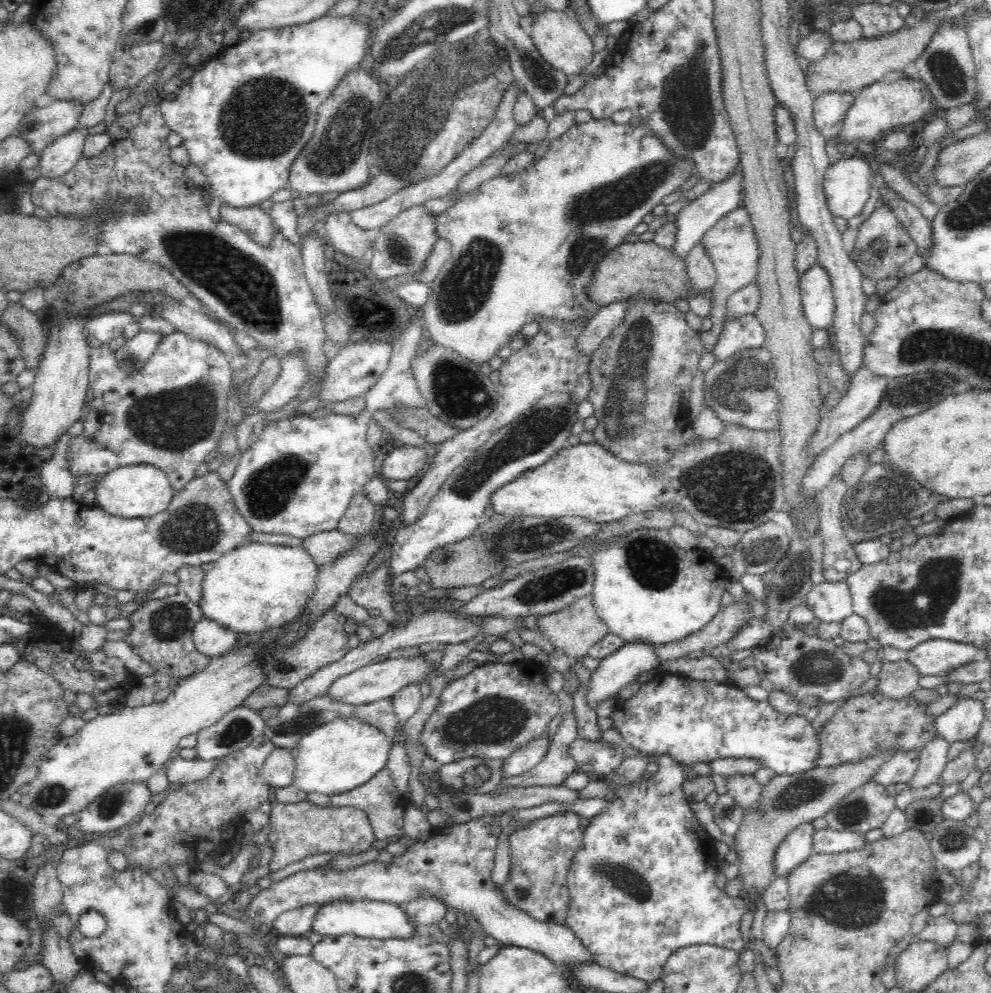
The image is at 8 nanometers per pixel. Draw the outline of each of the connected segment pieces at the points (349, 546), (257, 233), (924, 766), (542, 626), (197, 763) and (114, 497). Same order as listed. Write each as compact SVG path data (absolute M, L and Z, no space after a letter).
M337 528L328 532L317 532L303 540L301 548L308 552L318 567L322 567L356 548L359 536L346 534Z
M222 202L219 211L222 221L240 227L254 242L266 246L272 240L275 229L260 205L230 206Z
M940 735L928 740L920 751L918 770L909 782L909 788L926 788L936 782L948 762L948 751L949 742Z
M592 595L575 600L570 606L544 616L538 616L536 630L544 635L554 646L554 650L564 652L568 657L586 657L586 653L596 642L600 641L610 629L598 618L592 604Z
M175 756L164 766L164 773L170 788L173 788L206 778L212 772L212 768L218 766L218 762L220 759L202 760L195 757L189 760Z
M150 464L122 466L96 479L95 506L112 516L144 518L166 510L175 491L170 487L166 474Z

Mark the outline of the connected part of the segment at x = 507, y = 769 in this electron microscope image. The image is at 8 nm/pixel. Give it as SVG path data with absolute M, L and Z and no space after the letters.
M544 733L536 740L529 742L526 746L514 751L508 758L504 759L500 771L502 778L515 777L528 772L539 762L542 762L544 754L547 753L550 736Z

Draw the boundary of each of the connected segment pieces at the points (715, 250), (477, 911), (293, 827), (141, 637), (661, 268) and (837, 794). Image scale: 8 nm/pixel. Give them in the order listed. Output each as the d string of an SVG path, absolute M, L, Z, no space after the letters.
M745 207L734 208L718 220L712 228L708 229L702 238L700 245L704 251L710 255L712 265L717 274L715 285L712 288L711 312L709 314L713 325L709 331L701 331L701 341L705 350L711 352L714 344L724 328L724 316L726 316L727 298L734 294L739 288L744 288L747 284L754 283L757 279L758 260L760 251L755 230L751 224L751 217Z
M488 815L439 827L428 840L415 841L405 852L392 855L389 862L374 860L346 869L336 868L328 862L324 866L301 870L260 889L248 907L242 908L243 920L250 919L262 929L269 930L278 916L296 908L356 900L376 900L402 907L420 897L434 897L449 911L460 911L468 919L473 916L484 935L503 946L528 948L545 955L558 966L593 963L582 942L567 925L534 920L526 912L512 907L506 901L503 886L494 884L491 872L501 831L499 822L500 817Z
M308 799L294 802L294 804L282 804L282 802L272 800L268 818L270 828L265 840L272 848L272 856L267 864L270 872L276 872L310 854L322 854L322 852L358 854L358 852L368 850L375 840L366 813L351 806L332 804L318 806Z
M179 590L172 596L146 600L138 610L134 610L134 612L126 618L130 626L128 630L124 630L124 638L122 638L122 640L131 646L133 652L137 654L142 661L148 662L154 670L154 673L150 676L140 676L138 680L134 682L130 692L127 692L128 694L125 697L126 707L136 708L153 704L155 702L154 696L158 690L162 690L162 688L171 688L171 682L174 678L179 680L208 666L212 657L198 652L198 649L193 643L192 629L196 622L202 618L202 614L201 607L196 605L196 603L192 603L192 601L188 599L188 596L186 596L186 593Z
M654 241L625 242L606 252L596 264L584 290L586 297L600 306L624 300L636 292L653 294L665 303L697 293L688 279L685 258L676 257L672 249L662 248Z
M878 748L874 754L866 756L860 762L842 762L838 766L812 767L806 772L793 775L772 776L761 790L757 807L745 810L745 817L735 834L739 876L742 877L746 892L750 896L750 906L755 907L757 895L762 895L764 888L775 877L774 852L784 840L784 836L800 824L824 817L824 814L834 808L848 793L872 781L876 771L884 762L890 760L896 751L896 748Z

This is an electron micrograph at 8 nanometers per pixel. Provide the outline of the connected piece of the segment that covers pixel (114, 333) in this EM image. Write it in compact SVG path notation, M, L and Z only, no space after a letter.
M105 312L89 319L87 330L93 338L109 343L113 338L123 334L126 325L132 322L133 316L129 312Z

